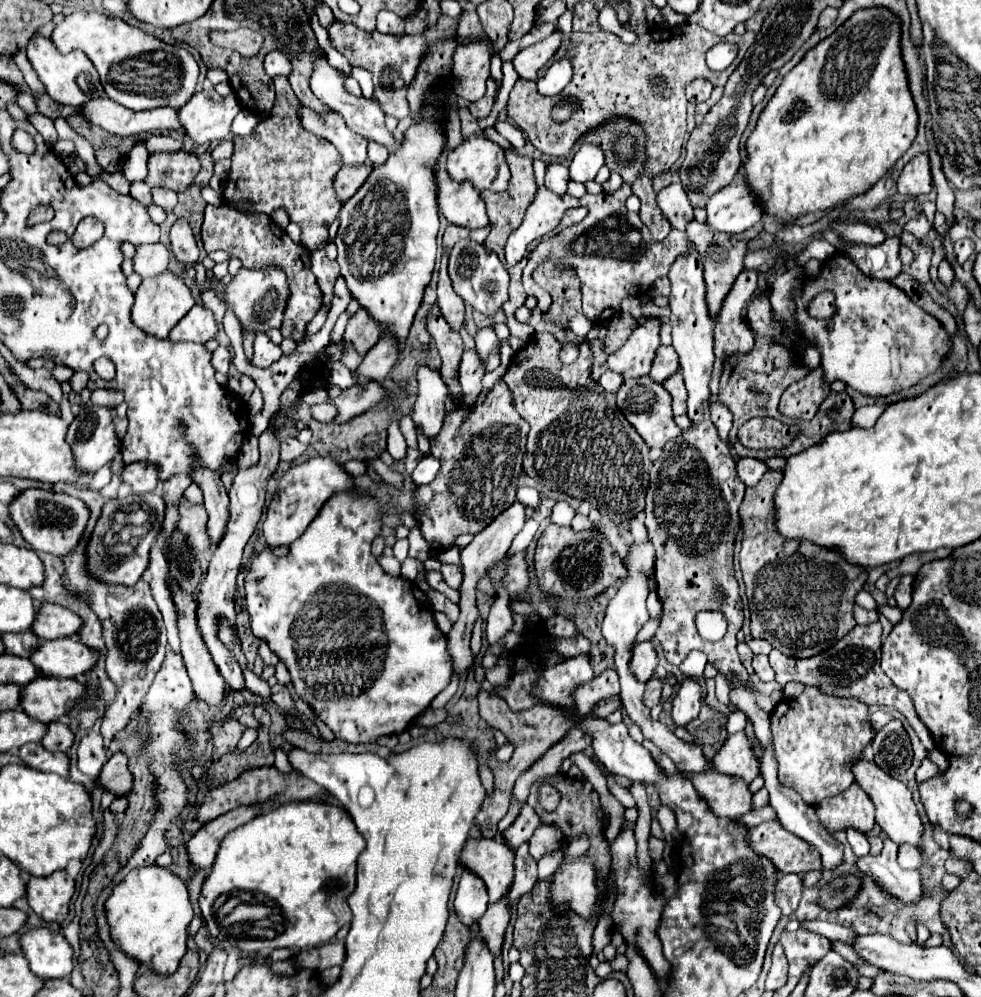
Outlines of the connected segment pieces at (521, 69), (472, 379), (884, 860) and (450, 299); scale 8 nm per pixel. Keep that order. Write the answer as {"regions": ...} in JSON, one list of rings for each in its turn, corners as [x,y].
{"regions":[[[[552,34],[546,40],[540,40],[528,48],[522,48],[512,60],[516,72],[526,80],[536,80],[538,70],[554,56],[554,52],[560,48],[560,44],[562,44],[560,34]]],[[[464,352],[460,368],[458,368],[458,384],[460,384],[460,404],[466,408],[474,408],[480,394],[480,380],[484,376],[484,366],[478,360],[476,352]]],[[[884,838],[882,852],[878,856],[860,858],[856,866],[862,874],[874,878],[880,888],[894,894],[906,906],[910,906],[910,904],[920,902],[920,898],[922,898],[920,876],[916,870],[910,872],[910,870],[900,868],[900,864],[896,862],[896,850],[898,850],[898,846],[892,840]]],[[[448,252],[442,254],[440,262],[440,280],[438,280],[438,306],[442,310],[442,316],[450,324],[452,330],[460,332],[464,324],[464,300],[454,292],[450,278],[448,278]]]]}

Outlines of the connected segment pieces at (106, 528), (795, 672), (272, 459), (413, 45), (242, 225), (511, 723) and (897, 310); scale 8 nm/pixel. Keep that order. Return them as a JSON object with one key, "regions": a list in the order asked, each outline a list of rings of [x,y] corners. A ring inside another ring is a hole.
{"regions":[[[[142,494],[138,498],[138,508],[146,512],[146,520],[136,520],[136,496],[130,496],[120,502],[120,498],[110,500],[102,506],[102,514],[90,534],[88,546],[86,546],[86,572],[88,576],[94,576],[94,580],[100,580],[104,584],[124,584],[126,588],[134,586],[142,572],[148,566],[148,552],[158,536],[158,530],[164,520],[164,498],[158,494]]],[[[878,621],[868,624],[868,626],[856,626],[846,638],[836,642],[830,650],[822,652],[820,656],[808,658],[808,660],[788,658],[788,656],[780,654],[778,650],[772,650],[770,652],[770,666],[776,674],[778,684],[786,684],[786,682],[796,680],[796,682],[802,682],[802,684],[812,684],[826,694],[834,694],[834,696],[840,696],[840,698],[856,698],[856,700],[860,700],[868,706],[876,704],[876,706],[896,708],[900,714],[906,716],[906,720],[910,722],[910,726],[918,734],[920,742],[928,750],[932,750],[934,748],[932,736],[930,736],[928,728],[922,724],[922,720],[916,716],[916,710],[914,710],[914,704],[910,700],[910,696],[904,690],[896,688],[880,668],[881,635],[882,625]]],[[[266,430],[260,436],[260,460],[258,460],[258,464],[254,464],[252,468],[238,470],[234,484],[228,492],[230,494],[230,522],[228,522],[228,528],[226,528],[222,542],[218,544],[214,556],[210,560],[206,578],[204,578],[200,592],[196,596],[196,604],[198,604],[196,614],[198,614],[200,636],[202,636],[208,652],[212,654],[212,660],[218,666],[220,674],[234,690],[244,690],[244,676],[242,676],[242,668],[240,668],[238,660],[232,656],[232,650],[226,644],[222,644],[222,640],[218,638],[218,626],[220,626],[220,618],[226,618],[230,622],[230,626],[236,630],[234,594],[236,594],[236,576],[238,576],[240,562],[242,562],[242,550],[244,550],[248,538],[254,534],[256,524],[260,520],[262,506],[264,506],[264,494],[266,494],[266,482],[278,466],[278,456],[280,456],[280,440],[276,438],[276,432]]],[[[446,14],[438,16],[439,20],[435,25],[429,25],[427,30],[418,36],[382,36],[378,32],[364,32],[360,28],[356,28],[354,24],[344,24],[336,20],[330,28],[328,28],[328,38],[332,42],[332,46],[348,58],[348,62],[352,66],[364,68],[372,74],[374,78],[374,96],[380,104],[380,108],[384,110],[384,114],[388,116],[396,116],[398,120],[410,116],[408,110],[408,100],[406,100],[406,90],[408,84],[412,82],[412,78],[416,76],[416,68],[420,66],[420,60],[424,58],[424,54],[428,52],[428,48],[432,44],[442,41],[446,38],[454,38],[458,30],[458,22],[462,16],[458,18],[450,18]]],[[[226,204],[222,206],[206,206],[206,214],[204,214],[204,224],[202,224],[202,242],[204,242],[204,250],[210,252],[210,250],[224,250],[228,252],[232,258],[238,258],[242,260],[242,266],[244,268],[266,268],[266,266],[278,266],[286,272],[286,278],[288,278],[288,286],[290,286],[290,296],[288,296],[288,304],[286,304],[286,310],[284,310],[284,320],[282,320],[282,326],[280,326],[280,332],[284,338],[292,338],[294,342],[300,342],[304,340],[306,336],[306,324],[314,318],[314,314],[318,312],[318,308],[322,306],[322,290],[318,288],[318,282],[316,282],[316,276],[312,274],[310,270],[310,252],[308,252],[308,258],[306,258],[306,248],[304,246],[298,246],[290,240],[290,236],[280,228],[276,228],[276,224],[272,224],[272,220],[266,216],[266,214],[242,214],[238,210],[232,210],[228,208]]],[[[476,664],[476,682],[480,684],[480,690],[478,690],[478,702],[480,702],[480,716],[492,726],[492,728],[498,728],[514,746],[514,756],[500,764],[494,756],[494,752],[490,754],[488,758],[488,768],[492,770],[494,774],[494,792],[490,798],[484,800],[480,812],[476,814],[476,820],[474,824],[480,828],[482,836],[486,838],[492,838],[496,834],[496,826],[500,822],[500,818],[508,812],[508,806],[510,806],[510,798],[512,798],[512,788],[514,788],[514,782],[516,778],[528,770],[550,746],[554,746],[574,724],[576,724],[576,718],[572,718],[572,714],[562,714],[560,710],[548,706],[548,704],[536,704],[524,712],[510,712],[508,704],[496,696],[496,692],[492,688],[482,688],[482,682],[486,680],[486,668],[482,664]]],[[[834,254],[832,258],[828,258],[820,270],[820,274],[814,280],[804,280],[804,288],[802,294],[796,298],[798,304],[798,324],[800,330],[804,332],[804,338],[818,346],[822,352],[822,370],[828,382],[834,380],[844,380],[848,386],[852,386],[854,390],[868,394],[868,396],[888,396],[892,392],[900,392],[900,390],[908,390],[910,386],[914,386],[916,382],[920,382],[924,376],[932,374],[940,362],[946,358],[948,350],[950,350],[950,336],[946,334],[946,330],[942,328],[942,324],[926,314],[920,306],[916,306],[900,288],[892,286],[890,294],[888,294],[888,284],[886,280],[872,280],[866,274],[862,274],[846,256],[842,254]],[[820,292],[832,292],[836,296],[834,306],[836,312],[826,318],[826,320],[816,320],[812,316],[808,316],[808,304],[810,300],[820,294]],[[888,342],[894,344],[898,350],[888,350]]]]}

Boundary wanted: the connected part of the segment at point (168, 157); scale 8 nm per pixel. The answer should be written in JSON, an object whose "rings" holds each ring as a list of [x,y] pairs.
{"rings":[[[188,150],[152,152],[148,158],[148,178],[130,184],[130,196],[142,206],[152,204],[152,188],[168,186],[174,192],[186,192],[200,172],[198,158]]]}

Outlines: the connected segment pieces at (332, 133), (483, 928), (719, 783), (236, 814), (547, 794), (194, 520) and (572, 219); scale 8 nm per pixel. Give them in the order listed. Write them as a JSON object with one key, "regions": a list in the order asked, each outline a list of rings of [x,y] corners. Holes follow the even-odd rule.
{"regions":[[[[300,106],[300,124],[308,132],[332,142],[340,154],[342,166],[370,164],[366,156],[368,140],[353,133],[345,124],[344,118],[336,112],[321,116],[308,107]],[[318,120],[326,120],[326,124]]],[[[504,896],[498,902],[488,904],[488,910],[478,924],[478,934],[480,938],[484,938],[484,944],[494,958],[502,954],[502,940],[504,940],[504,932],[508,928],[510,916],[512,916],[512,910],[508,904],[508,896]]],[[[714,770],[698,774],[686,774],[686,772],[682,774],[694,784],[696,792],[708,804],[714,816],[736,818],[752,810],[752,792],[748,790],[748,784],[738,776],[718,774]]],[[[240,806],[234,808],[232,812],[204,824],[188,842],[186,842],[186,852],[190,856],[190,864],[194,870],[208,870],[214,864],[216,852],[218,852],[218,844],[220,840],[232,832],[234,828],[250,822],[252,818],[256,818],[258,814],[262,814],[262,806]]],[[[544,784],[544,786],[540,788],[540,802],[542,802],[542,806],[544,806],[548,812],[552,812],[552,810],[558,806],[558,792],[556,792],[552,786]]],[[[180,496],[178,512],[180,512],[180,520],[178,520],[180,532],[184,532],[188,536],[190,544],[196,548],[196,552],[208,550],[210,548],[210,540],[206,534],[208,514],[206,514],[204,506],[190,504],[190,502],[186,502],[184,496]]],[[[586,207],[570,208],[566,210],[561,222],[555,229],[555,234],[561,232],[569,226],[580,223],[587,214],[588,209]]]]}

